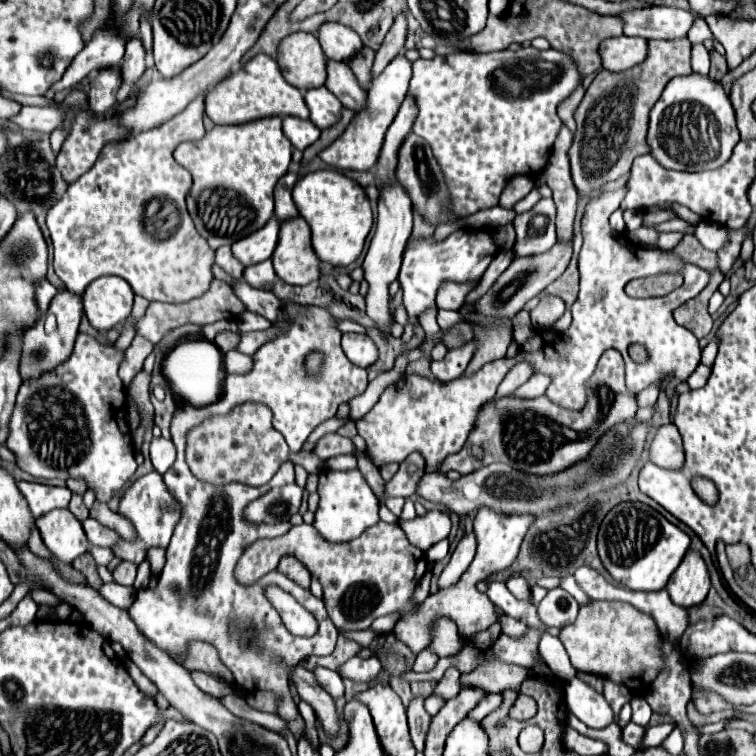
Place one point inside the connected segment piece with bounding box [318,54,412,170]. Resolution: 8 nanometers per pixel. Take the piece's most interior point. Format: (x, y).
(357, 148)

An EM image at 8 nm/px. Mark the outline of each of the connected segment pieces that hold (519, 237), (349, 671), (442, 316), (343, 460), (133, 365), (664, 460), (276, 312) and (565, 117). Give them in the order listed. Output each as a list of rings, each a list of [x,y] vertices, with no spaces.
[[[542,198],[530,212],[514,218],[516,244],[512,248],[514,258],[526,258],[548,252],[556,244],[554,230],[556,206],[552,198]]]
[[[354,656],[354,658],[350,658],[348,662],[344,662],[336,672],[338,672],[342,678],[352,680],[352,682],[356,682],[356,684],[368,684],[368,682],[376,680],[382,670],[384,670],[384,668],[382,668],[382,664],[380,664],[380,660],[378,660],[376,656],[372,656],[372,658],[368,658],[368,660],[362,660],[362,658]]]
[[[439,309],[437,312],[437,322],[442,330],[449,329],[461,320],[462,315],[459,311]]]
[[[350,454],[334,456],[334,458],[326,460],[326,468],[330,468],[330,470],[352,470],[352,468],[356,468],[356,458]]]
[[[136,336],[130,344],[130,348],[126,350],[126,358],[120,366],[120,378],[124,382],[124,386],[130,386],[130,382],[134,380],[134,376],[142,370],[142,364],[146,360],[146,356],[154,350],[154,344],[150,340],[144,340],[142,336]]]
[[[674,424],[662,426],[652,444],[650,444],[650,460],[666,470],[680,470],[684,466],[684,448],[680,432]]]
[[[240,282],[240,284],[236,284],[234,286],[234,294],[244,302],[244,306],[246,306],[246,310],[250,310],[250,312],[258,312],[258,314],[262,314],[264,318],[268,318],[270,322],[274,322],[280,314],[282,314],[282,300],[280,298],[276,298],[272,292],[268,292],[268,290],[256,290],[256,288],[252,288],[252,286],[248,286],[248,284],[244,284],[244,282]]]
[[[580,82],[578,88],[558,106],[558,116],[560,116],[562,124],[568,126],[572,132],[576,132],[576,122],[574,122],[574,116],[572,116],[572,114],[574,114],[574,110],[578,108],[582,96],[584,96],[584,88],[582,88],[582,82]]]

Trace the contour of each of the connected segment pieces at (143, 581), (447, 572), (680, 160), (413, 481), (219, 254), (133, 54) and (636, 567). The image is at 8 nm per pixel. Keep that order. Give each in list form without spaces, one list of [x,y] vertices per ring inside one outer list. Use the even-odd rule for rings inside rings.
[[[144,560],[140,566],[138,566],[138,576],[136,576],[136,582],[134,582],[134,588],[136,590],[142,590],[146,588],[150,582],[150,564],[148,560]]]
[[[466,534],[460,540],[460,544],[456,546],[456,550],[452,552],[450,562],[446,564],[446,568],[442,570],[442,574],[438,578],[440,590],[450,588],[460,580],[460,576],[466,572],[466,568],[470,566],[472,558],[474,558],[474,550],[476,550],[476,538],[474,538],[474,534]]]
[[[678,76],[672,80],[650,112],[648,126],[650,156],[654,156],[664,168],[682,172],[702,172],[720,168],[740,140],[734,108],[730,98],[724,96],[720,84],[708,76]],[[714,118],[718,122],[718,140],[714,140]]]
[[[412,452],[400,464],[400,470],[396,472],[396,476],[386,484],[386,498],[392,498],[392,496],[410,498],[416,492],[420,476],[424,476],[424,458],[420,452]]]
[[[224,246],[224,248],[218,248],[218,250],[216,250],[216,264],[218,264],[226,274],[230,274],[232,278],[236,278],[236,280],[242,278],[244,266],[232,256],[230,246]]]
[[[140,36],[128,38],[126,54],[124,54],[124,60],[120,64],[120,70],[122,70],[124,82],[136,82],[142,76],[142,72],[146,70],[146,66],[144,66],[144,46],[142,46]]]
[[[622,502],[600,524],[598,530],[598,556],[608,574],[630,590],[662,590],[670,574],[682,562],[690,538],[678,526],[670,524],[660,512],[640,502]]]

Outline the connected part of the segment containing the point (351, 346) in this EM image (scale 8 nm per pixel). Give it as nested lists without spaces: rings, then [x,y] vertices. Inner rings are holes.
[[[344,334],[342,350],[348,356],[348,360],[360,368],[368,368],[378,358],[376,344],[366,334]]]

